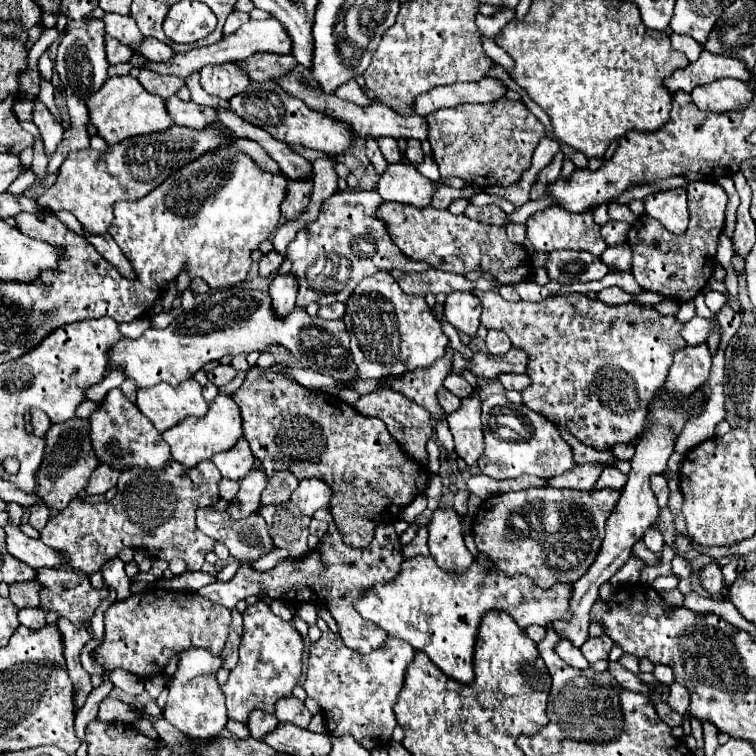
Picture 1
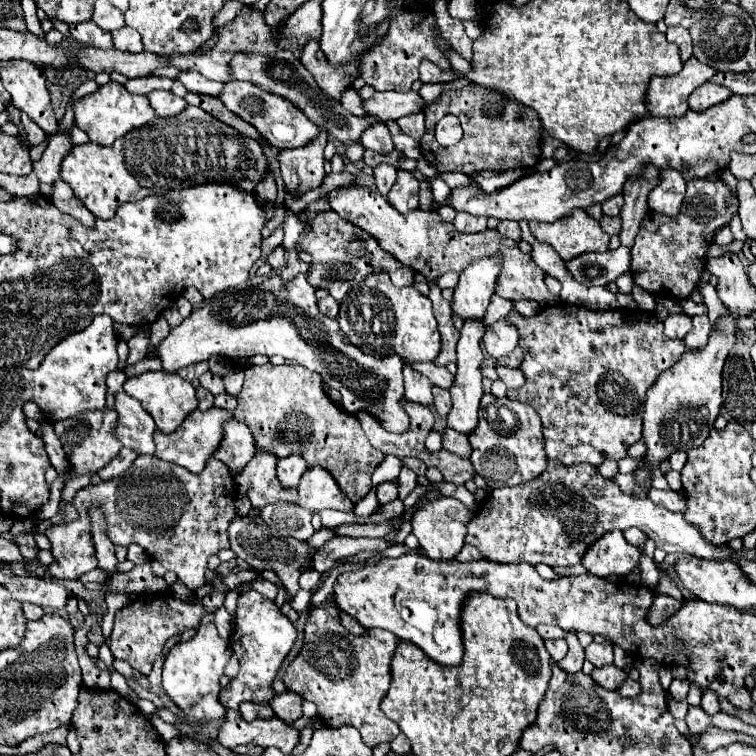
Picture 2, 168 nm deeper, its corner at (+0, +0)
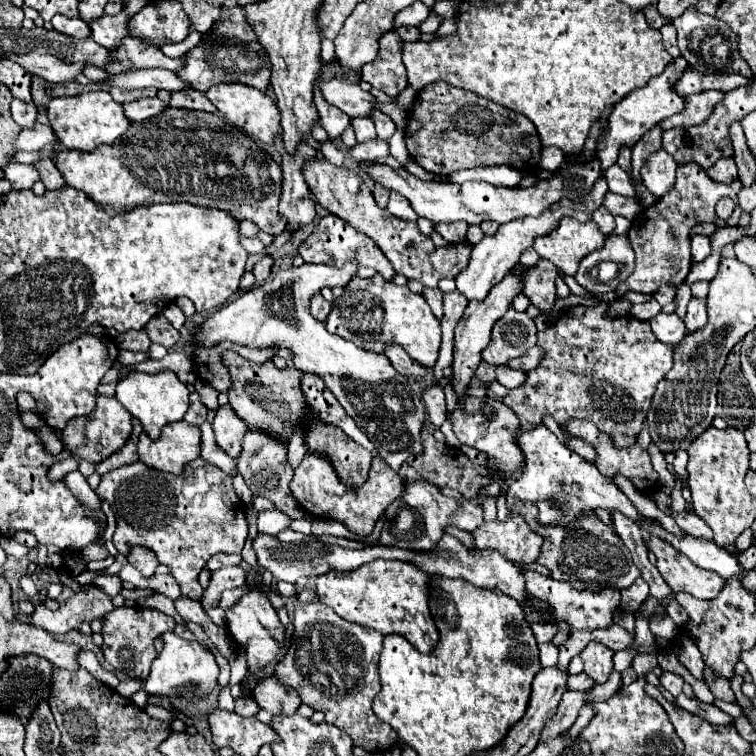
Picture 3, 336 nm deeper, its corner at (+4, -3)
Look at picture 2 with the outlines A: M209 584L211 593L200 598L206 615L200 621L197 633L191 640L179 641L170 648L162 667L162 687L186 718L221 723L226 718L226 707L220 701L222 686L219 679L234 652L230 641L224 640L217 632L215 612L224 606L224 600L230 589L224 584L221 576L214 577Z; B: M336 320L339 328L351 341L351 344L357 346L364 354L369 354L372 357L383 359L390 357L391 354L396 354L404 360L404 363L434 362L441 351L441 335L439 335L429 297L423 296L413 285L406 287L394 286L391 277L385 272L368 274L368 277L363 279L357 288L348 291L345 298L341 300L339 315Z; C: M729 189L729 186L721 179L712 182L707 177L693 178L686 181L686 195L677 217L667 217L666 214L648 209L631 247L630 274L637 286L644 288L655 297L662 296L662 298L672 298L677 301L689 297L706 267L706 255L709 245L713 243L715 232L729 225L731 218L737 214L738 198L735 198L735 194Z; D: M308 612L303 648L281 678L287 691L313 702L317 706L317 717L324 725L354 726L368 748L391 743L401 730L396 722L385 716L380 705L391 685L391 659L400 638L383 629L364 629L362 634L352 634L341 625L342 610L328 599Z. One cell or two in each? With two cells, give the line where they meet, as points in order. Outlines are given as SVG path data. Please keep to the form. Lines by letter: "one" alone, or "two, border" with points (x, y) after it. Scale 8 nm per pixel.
A: one
B: one
C: one
D: one

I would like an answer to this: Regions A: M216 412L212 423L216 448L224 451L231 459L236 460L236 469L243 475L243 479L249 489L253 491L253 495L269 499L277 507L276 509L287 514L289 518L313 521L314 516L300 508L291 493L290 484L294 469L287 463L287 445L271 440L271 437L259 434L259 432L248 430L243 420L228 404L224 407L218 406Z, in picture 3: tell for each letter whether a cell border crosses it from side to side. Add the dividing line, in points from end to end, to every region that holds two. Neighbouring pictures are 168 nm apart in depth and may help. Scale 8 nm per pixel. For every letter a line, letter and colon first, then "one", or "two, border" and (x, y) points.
A: two, border (248, 430), (242, 438), (241, 451), (236, 460)

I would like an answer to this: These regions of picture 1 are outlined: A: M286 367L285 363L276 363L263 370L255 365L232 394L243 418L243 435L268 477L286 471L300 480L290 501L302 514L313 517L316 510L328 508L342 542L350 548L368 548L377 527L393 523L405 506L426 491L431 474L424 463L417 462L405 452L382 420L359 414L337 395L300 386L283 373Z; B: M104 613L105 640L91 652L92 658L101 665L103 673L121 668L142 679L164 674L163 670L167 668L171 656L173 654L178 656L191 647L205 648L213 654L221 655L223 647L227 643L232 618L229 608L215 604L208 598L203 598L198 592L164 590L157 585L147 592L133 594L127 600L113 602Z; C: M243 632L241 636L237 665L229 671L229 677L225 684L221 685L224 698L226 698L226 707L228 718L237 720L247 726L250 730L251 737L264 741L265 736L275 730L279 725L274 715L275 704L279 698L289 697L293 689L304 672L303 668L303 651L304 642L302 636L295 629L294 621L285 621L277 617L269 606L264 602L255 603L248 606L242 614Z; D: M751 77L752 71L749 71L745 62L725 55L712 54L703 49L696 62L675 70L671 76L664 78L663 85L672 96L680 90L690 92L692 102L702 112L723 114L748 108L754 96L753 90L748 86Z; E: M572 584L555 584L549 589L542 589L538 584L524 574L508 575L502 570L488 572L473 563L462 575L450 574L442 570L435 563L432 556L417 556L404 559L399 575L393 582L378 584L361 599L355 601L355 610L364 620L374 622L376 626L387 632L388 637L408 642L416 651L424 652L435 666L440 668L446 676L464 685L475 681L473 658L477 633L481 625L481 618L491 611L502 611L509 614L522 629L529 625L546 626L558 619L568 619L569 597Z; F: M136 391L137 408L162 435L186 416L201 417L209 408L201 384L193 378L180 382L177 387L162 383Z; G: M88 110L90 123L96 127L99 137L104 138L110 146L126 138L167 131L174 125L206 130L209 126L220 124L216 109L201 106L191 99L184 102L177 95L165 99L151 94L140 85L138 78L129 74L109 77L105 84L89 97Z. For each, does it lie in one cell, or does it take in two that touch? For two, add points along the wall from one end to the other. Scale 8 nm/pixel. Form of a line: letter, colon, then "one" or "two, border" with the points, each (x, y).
A: two, border (300, 481), (303, 478), (310, 477), (321, 479), (330, 488), (331, 493), (328, 507)
B: one
C: two, border (273, 714), (255, 709), (248, 717), (247, 726)
D: two, border (747, 83), (739, 79), (723, 77), (698, 85), (690, 92)
E: one
F: one
G: two, border (166, 99), (166, 112), (175, 124)

